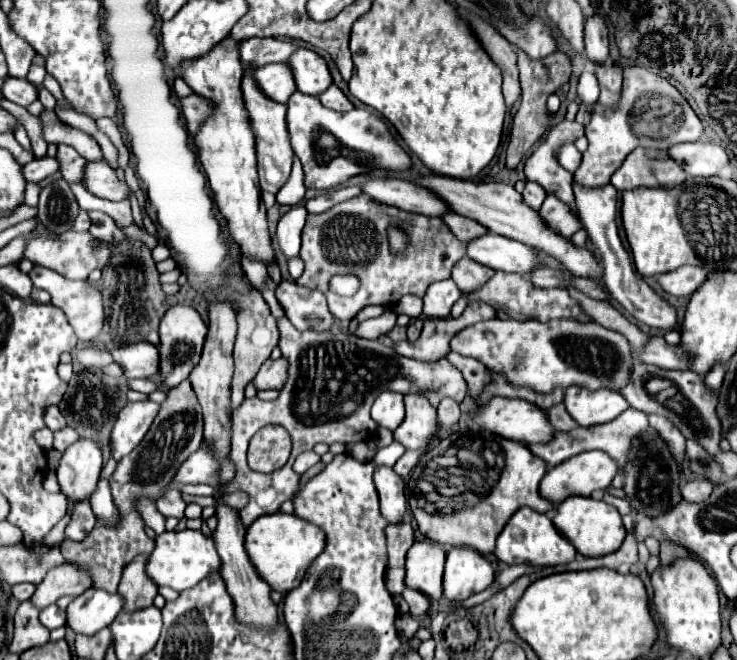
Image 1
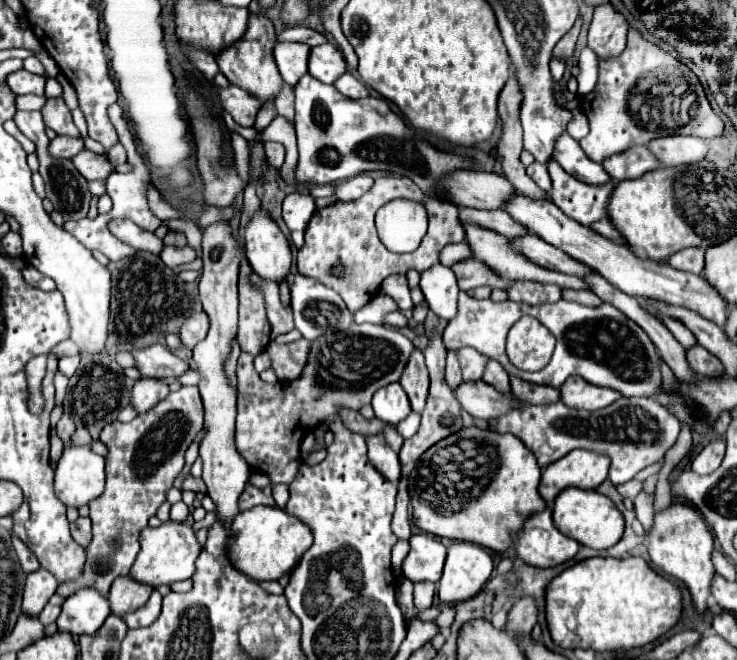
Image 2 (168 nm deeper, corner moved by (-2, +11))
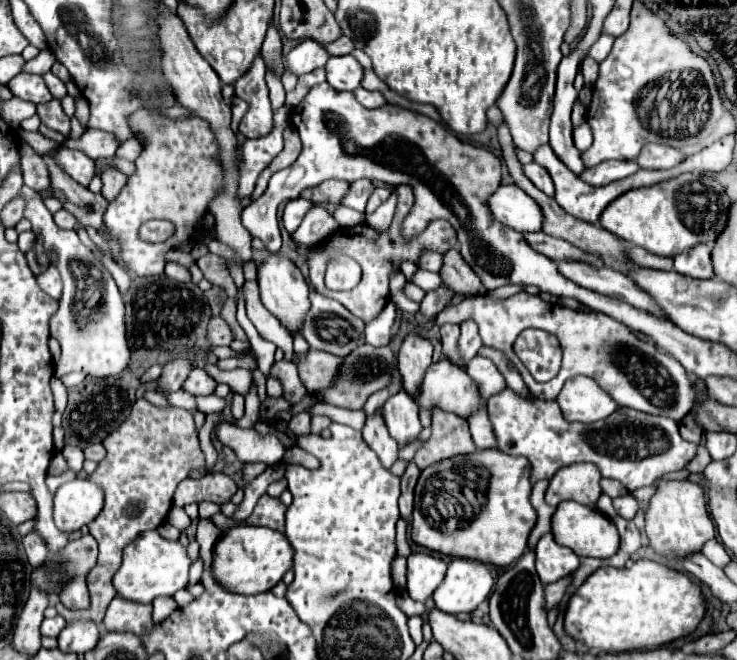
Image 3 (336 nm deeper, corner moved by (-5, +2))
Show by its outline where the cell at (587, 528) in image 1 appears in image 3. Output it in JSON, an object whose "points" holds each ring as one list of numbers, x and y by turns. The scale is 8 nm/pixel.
{"points":[[562,502,558,504,552,516,552,534,558,544,574,550,578,556,592,556,592,558,610,558,620,548,620,536,610,518,606,518,600,510,582,506,578,502]]}

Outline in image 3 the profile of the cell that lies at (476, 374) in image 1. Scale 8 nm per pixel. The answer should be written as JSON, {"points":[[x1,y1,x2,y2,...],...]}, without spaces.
{"points":[[504,388,502,392,488,398,488,416,492,422,492,430,498,442,498,450,514,456,524,456,532,464,532,482,538,480,550,480,556,470,576,464,576,462,592,462,600,468,604,478,618,480,628,492,634,492,642,486,652,486,656,478,662,474,682,470,692,456,696,454,696,444,686,442,680,432,678,424,672,418,666,416,652,416,646,412,638,412,632,408,618,408,610,418,598,420,594,424,582,424,582,422,566,422,562,418,558,402,544,402,544,400,524,400,514,390]]}

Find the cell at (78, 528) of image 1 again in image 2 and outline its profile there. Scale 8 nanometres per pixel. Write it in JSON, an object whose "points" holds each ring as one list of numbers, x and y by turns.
{"points":[[79,517,77,521,70,524,71,535,77,543,89,545,91,543,91,521]]}

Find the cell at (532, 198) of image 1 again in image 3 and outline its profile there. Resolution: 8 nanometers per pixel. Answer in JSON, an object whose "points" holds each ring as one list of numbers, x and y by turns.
{"points":[[526,164,524,166,524,174,532,180,532,184,536,186,536,188,540,188,544,194,548,194,548,196,554,196,554,184,552,184,552,178,550,178,550,174,546,172,546,168,542,168,542,166,538,166,538,164]]}

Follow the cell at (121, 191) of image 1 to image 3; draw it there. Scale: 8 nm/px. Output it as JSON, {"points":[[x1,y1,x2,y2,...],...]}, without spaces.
{"points":[[60,146,54,154,56,162,64,168,66,174,70,174,76,182,80,182,82,186,88,186,94,178,94,170,96,164,94,160,90,160,86,154,76,152,76,150,68,150,66,146]]}

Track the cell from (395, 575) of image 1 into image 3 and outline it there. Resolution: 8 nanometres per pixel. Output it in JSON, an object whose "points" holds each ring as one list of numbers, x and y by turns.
{"points":[[400,518,400,522,396,524,396,546,398,546,398,554,408,558,412,554,410,550,410,542,408,542,408,534,406,534,406,528,408,528,408,522]]}

